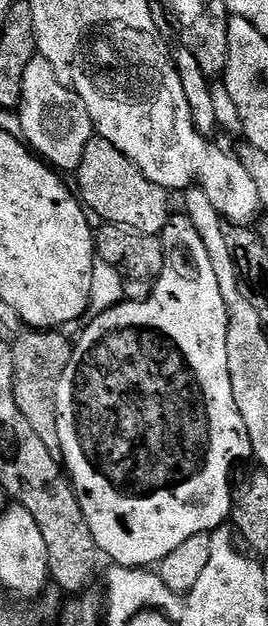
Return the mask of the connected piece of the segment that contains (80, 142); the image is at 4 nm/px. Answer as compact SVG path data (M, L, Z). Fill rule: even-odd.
M40 54L33 57L23 72L20 112L20 135L24 143L54 169L62 173L76 173L87 146L95 138L95 129L85 103L58 78L51 62L47 62Z

